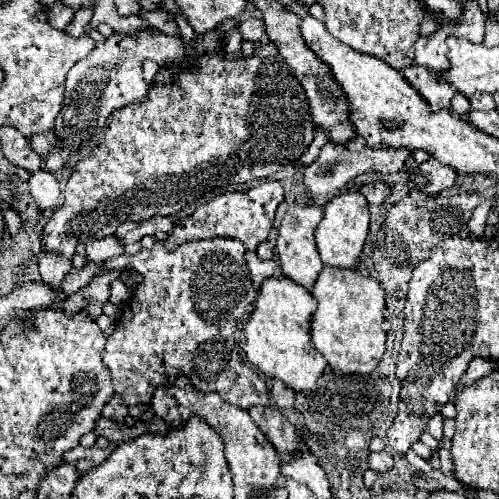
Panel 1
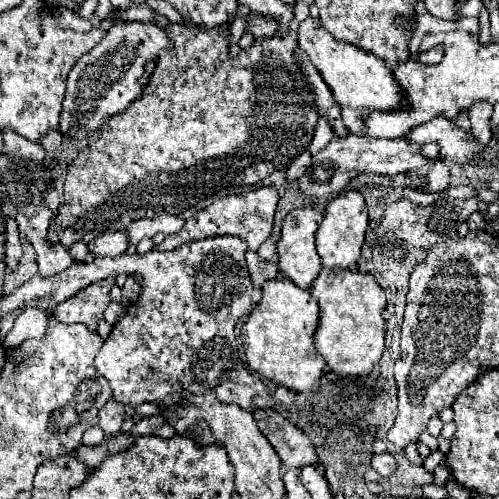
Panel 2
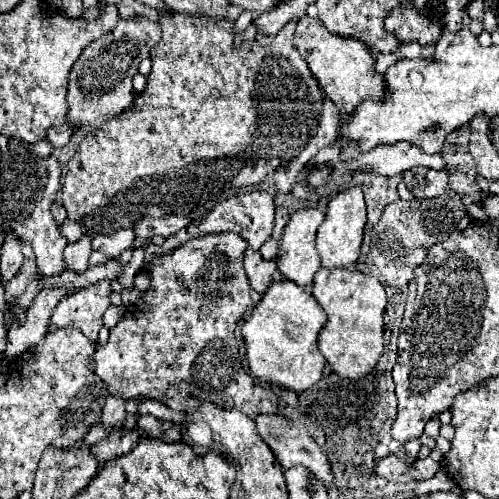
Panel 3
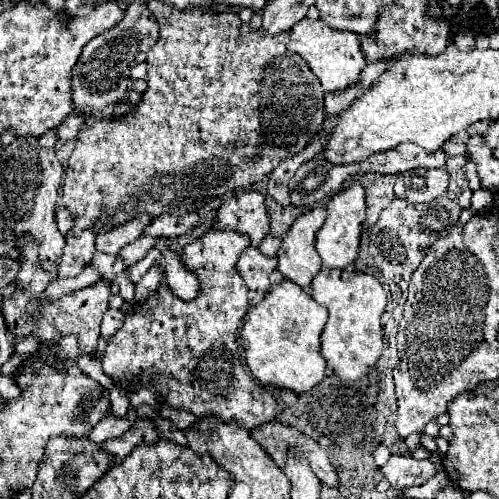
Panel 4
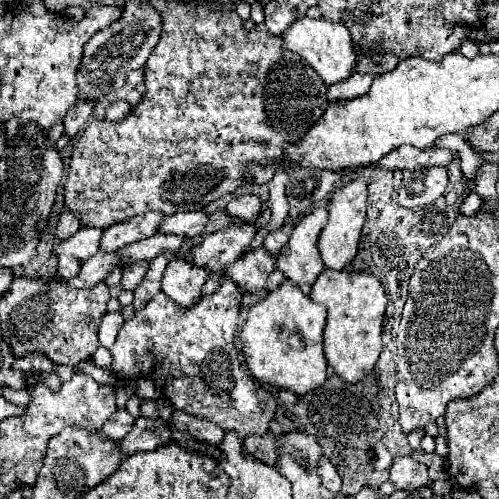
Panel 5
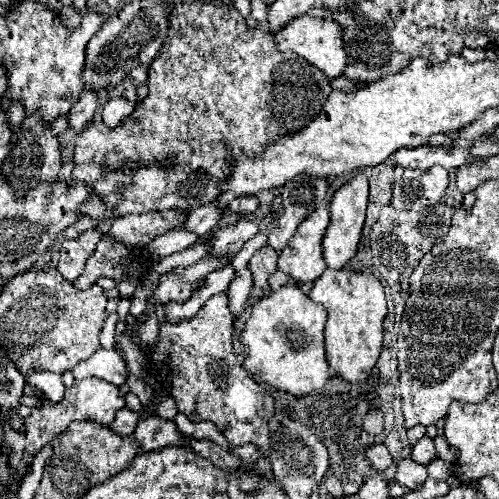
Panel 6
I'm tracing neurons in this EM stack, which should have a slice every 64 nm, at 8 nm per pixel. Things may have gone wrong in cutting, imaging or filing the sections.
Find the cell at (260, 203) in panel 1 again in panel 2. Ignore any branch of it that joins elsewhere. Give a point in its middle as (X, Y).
(251, 217)

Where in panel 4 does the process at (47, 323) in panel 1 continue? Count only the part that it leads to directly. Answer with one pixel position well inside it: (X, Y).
(68, 404)

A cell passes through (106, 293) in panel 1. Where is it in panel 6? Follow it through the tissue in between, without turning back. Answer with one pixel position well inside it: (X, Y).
(44, 324)

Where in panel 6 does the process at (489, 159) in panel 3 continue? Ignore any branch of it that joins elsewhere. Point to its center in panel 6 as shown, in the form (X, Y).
(484, 273)

